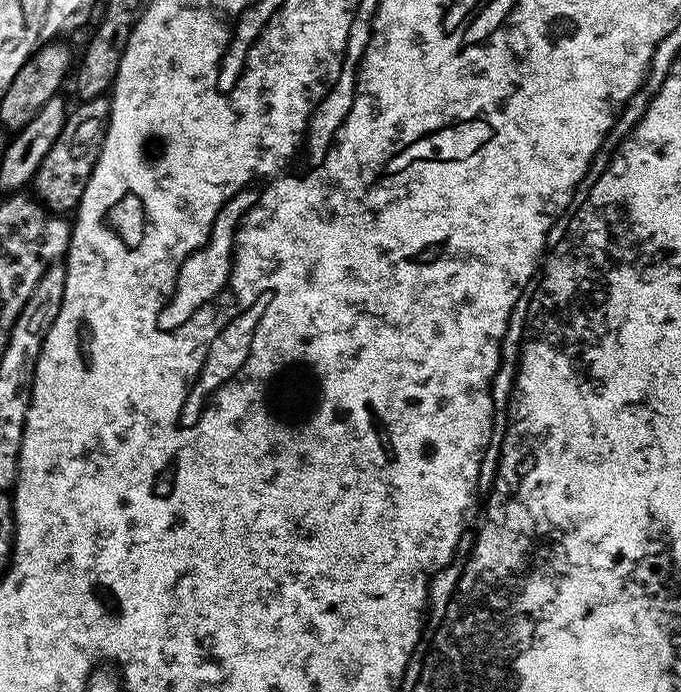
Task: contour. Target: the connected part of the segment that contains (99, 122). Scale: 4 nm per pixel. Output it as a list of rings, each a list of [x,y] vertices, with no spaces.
[[[102,95],[98,98],[80,100],[77,105],[77,108],[73,107],[69,111],[62,126],[62,134],[58,134],[54,146],[50,146],[50,154],[42,158],[42,166],[38,166],[34,181],[35,199],[43,202],[56,214],[71,213],[80,203],[86,190],[86,182],[90,182],[90,174],[98,162],[98,154],[104,145],[112,102],[107,95]]]

